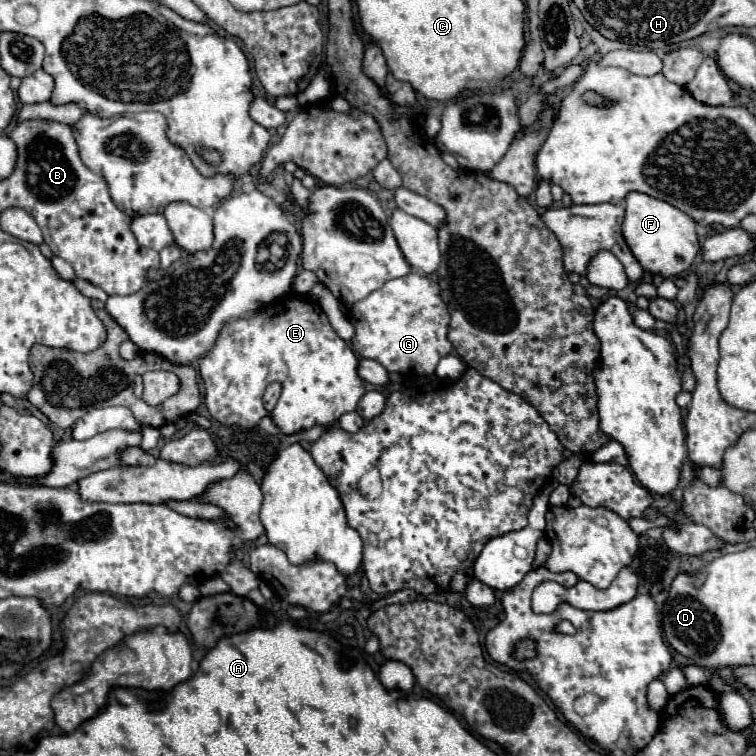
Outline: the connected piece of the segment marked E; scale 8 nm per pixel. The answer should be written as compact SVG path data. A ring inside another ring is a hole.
M281 297L281 299L277 299L269 309L263 309L263 311L255 313L255 317L243 317L243 319L237 319L237 321L225 325L225 327L221 329L221 333L219 333L215 345L211 347L211 351L199 359L199 373L201 373L203 383L205 383L205 405L207 405L207 409L209 409L209 413L211 413L213 419L217 419L219 423L223 423L223 425L227 425L227 427L231 427L231 429L249 433L249 431L253 431L253 429L257 427L257 423L259 423L263 417L271 417L271 421L279 427L281 433L291 435L291 433L299 433L299 431L311 429L313 425L325 425L325 427L335 425L343 413L355 411L359 399L365 395L365 381L359 379L359 375L357 375L357 361L359 361L359 359L355 357L355 353L351 351L351 347L333 331L333 327L331 327L331 323L329 323L327 315L323 313L323 309L321 309L317 303L313 303L313 301L309 301L309 299L301 299L301 297ZM273 381L281 383L281 397L279 397L275 409L273 409L273 411L267 411L267 409L263 407L263 399L261 399L261 397L263 397L267 385L273 383Z

